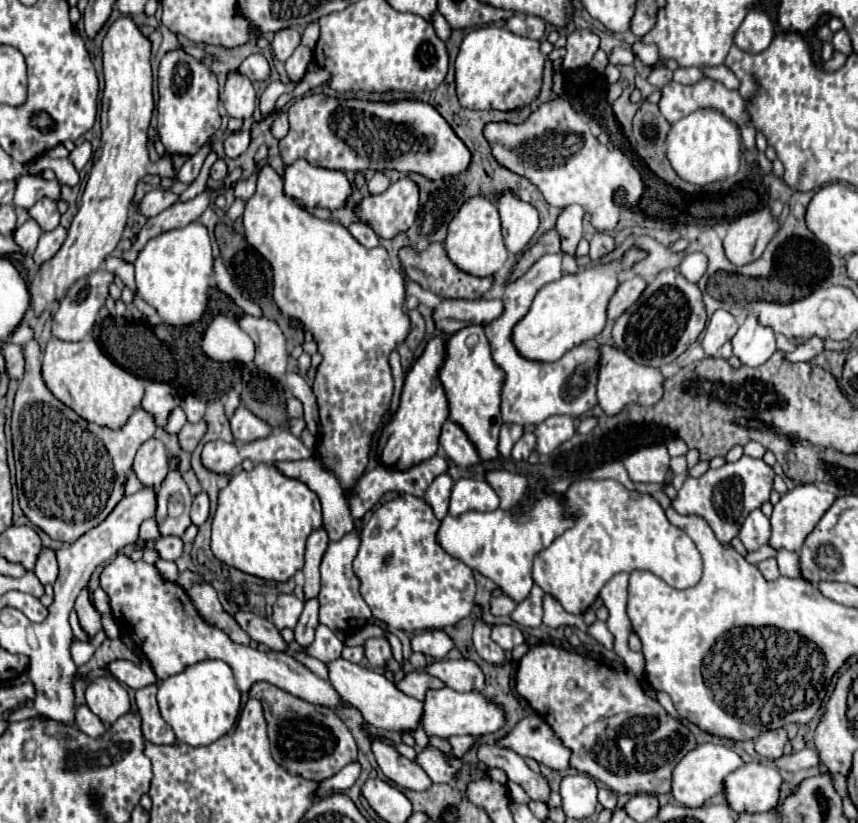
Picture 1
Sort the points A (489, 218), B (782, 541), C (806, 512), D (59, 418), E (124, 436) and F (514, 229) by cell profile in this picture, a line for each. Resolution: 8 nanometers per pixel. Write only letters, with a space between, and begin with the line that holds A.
A
B C
D E
F

